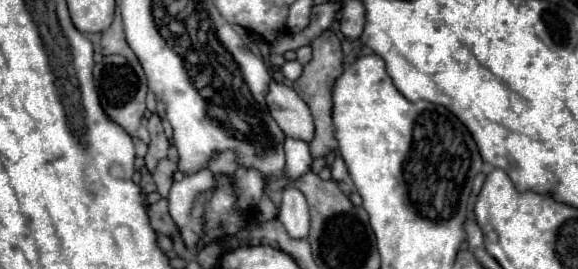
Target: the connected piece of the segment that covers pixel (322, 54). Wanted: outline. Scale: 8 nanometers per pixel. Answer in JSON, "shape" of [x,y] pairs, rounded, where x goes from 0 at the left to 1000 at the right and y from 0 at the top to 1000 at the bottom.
{"shape":[[[569,108],[562,123],[555,123],[538,160],[538,175],[542,175],[542,219],[528,242],[524,279],[507,309],[507,331],[535,390],[535,405],[542,420],[542,442],[545,442],[545,509],[535,532],[538,576],[542,584],[566,584],[580,554],[580,539],[583,539],[583,524],[576,532],[576,517],[580,517],[580,472],[576,472],[573,338],[576,338],[576,316],[580,316],[580,294],[587,294],[587,279],[593,271],[593,197],[590,197],[587,145]]]}

